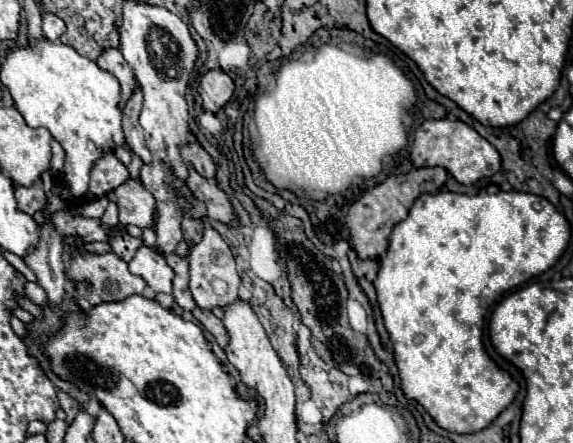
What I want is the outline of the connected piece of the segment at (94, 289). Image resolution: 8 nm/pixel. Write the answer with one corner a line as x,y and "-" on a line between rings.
114,253
86,257
86,261
70,261
70,255
68,255
66,257
66,275
68,277
78,277
78,281
82,281
82,277
90,277
90,289
86,289
86,285
76,285
76,291
82,297
86,297
92,305
122,301
122,299
126,299
130,295
142,295
146,291
146,281
142,277
138,277
138,275
132,275
128,271
128,263
122,261

